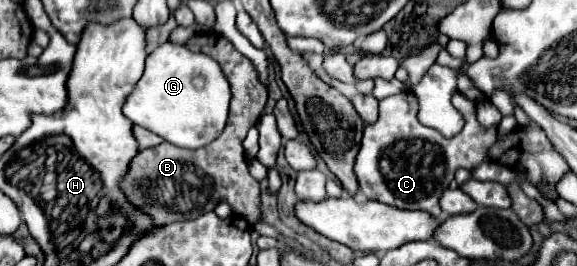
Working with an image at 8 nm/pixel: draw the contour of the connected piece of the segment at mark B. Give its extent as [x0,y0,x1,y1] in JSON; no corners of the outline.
[123,33,267,225]

